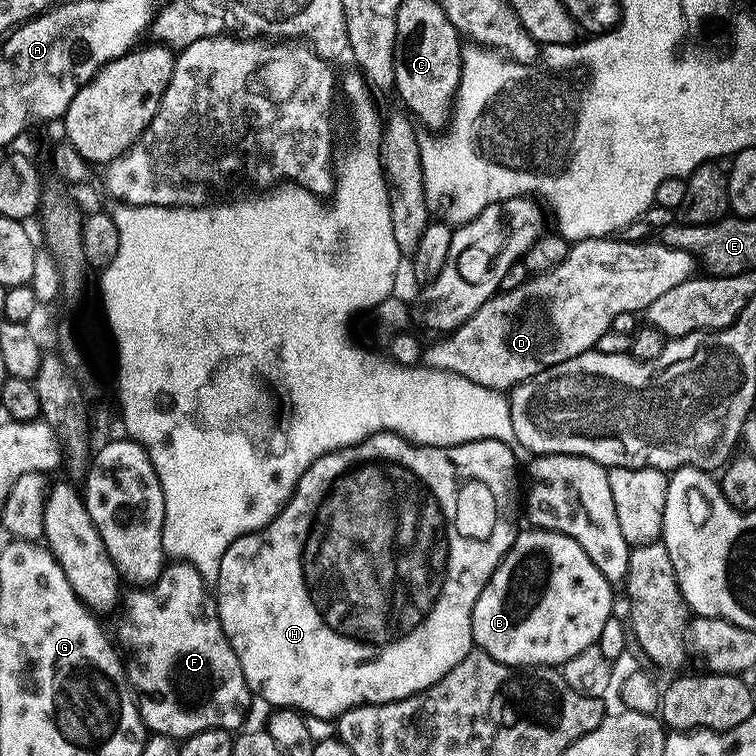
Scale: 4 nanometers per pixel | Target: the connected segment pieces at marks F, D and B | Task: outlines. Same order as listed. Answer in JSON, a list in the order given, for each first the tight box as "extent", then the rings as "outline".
[{"extent":[122,562,254,738],"outline":[[[172,562],[154,583],[133,587],[131,591],[122,600],[122,604],[128,607],[124,612],[128,636],[140,643],[146,655],[152,656],[156,652],[156,664],[149,666],[144,689],[138,692],[140,717],[144,720],[145,729],[158,736],[173,738],[193,736],[211,728],[239,729],[239,724],[248,716],[248,707],[254,701],[254,696],[248,690],[238,654],[234,654],[224,633],[213,593],[198,570],[194,570],[194,566],[187,562]]]},{"extent":[422,238,694,390],"outline":[[[605,238],[602,240],[578,240],[569,247],[566,258],[558,262],[556,266],[545,272],[537,272],[529,275],[528,279],[522,281],[517,288],[501,290],[485,302],[465,324],[460,324],[454,331],[447,333],[443,338],[436,338],[432,345],[425,347],[422,352],[422,360],[427,367],[438,372],[449,372],[458,374],[462,378],[470,378],[470,382],[478,382],[478,386],[486,386],[497,390],[511,390],[524,380],[529,380],[531,376],[537,376],[542,370],[550,366],[558,366],[558,362],[566,362],[583,352],[591,352],[595,349],[596,343],[602,338],[602,334],[611,329],[614,318],[618,314],[625,312],[643,313],[643,308],[648,308],[651,304],[655,305],[666,294],[666,290],[674,290],[682,282],[693,279],[692,264],[694,257],[686,250],[668,248],[659,242],[653,244],[627,244],[620,238]]]},{"extent":[472,527,614,666],"outline":[[[529,527],[527,531],[517,535],[492,579],[486,582],[482,594],[478,594],[472,611],[472,638],[479,651],[509,666],[563,666],[574,654],[582,654],[582,650],[599,641],[602,626],[614,616],[614,588],[602,570],[586,558],[586,550],[582,550],[574,538],[541,528]]]}]

